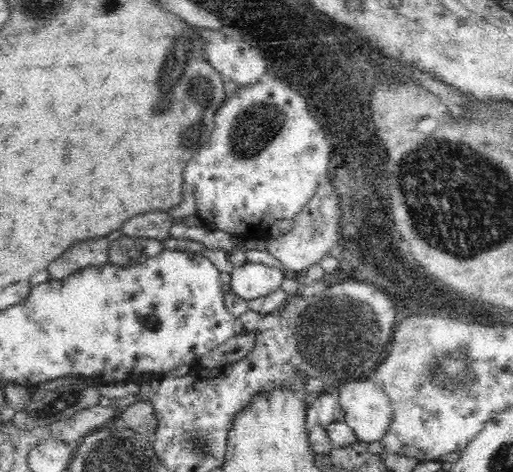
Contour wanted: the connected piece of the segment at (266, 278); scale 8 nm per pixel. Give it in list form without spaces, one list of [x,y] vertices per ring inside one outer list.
[[[246,262],[230,272],[230,288],[245,300],[255,300],[279,290],[283,271],[274,266]]]

